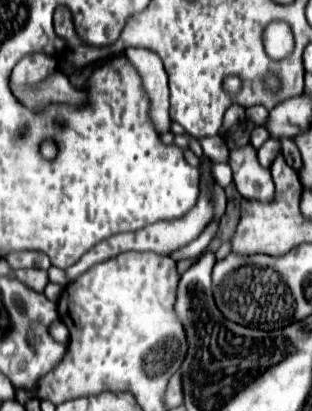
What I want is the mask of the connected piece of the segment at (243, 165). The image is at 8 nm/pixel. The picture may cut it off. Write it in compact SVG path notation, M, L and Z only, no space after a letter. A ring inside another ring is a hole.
M250 144L230 150L230 168L234 172L234 184L242 198L260 202L270 202L274 198L274 182L270 170L258 164L256 150Z

